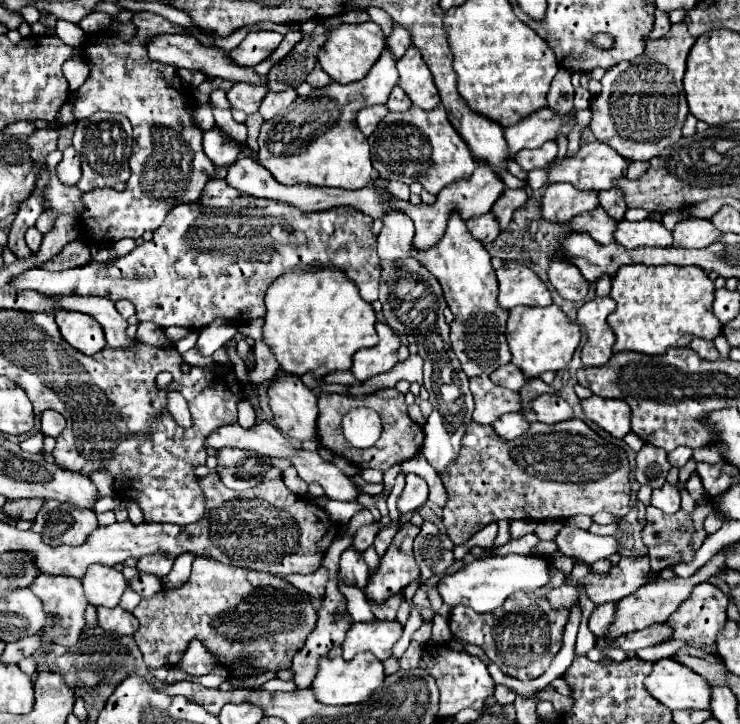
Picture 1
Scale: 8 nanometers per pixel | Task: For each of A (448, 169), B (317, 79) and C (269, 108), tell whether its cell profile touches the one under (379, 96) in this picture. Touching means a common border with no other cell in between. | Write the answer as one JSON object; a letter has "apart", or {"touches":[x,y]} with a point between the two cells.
{"A":{"touches":[370,156]},"B":{"touches":[322,87]},"C":{"touches":[289,105]}}

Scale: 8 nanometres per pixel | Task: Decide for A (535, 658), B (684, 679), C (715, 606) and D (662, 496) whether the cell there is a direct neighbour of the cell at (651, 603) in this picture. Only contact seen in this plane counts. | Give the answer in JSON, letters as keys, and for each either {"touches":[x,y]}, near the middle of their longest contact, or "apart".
{"A":"apart","B":"apart","C":{"touches":[684,600]},"D":"apart"}

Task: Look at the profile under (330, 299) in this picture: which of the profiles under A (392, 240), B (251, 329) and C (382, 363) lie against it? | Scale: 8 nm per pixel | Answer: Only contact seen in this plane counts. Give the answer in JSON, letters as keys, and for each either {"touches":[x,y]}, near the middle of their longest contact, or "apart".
{"A":"apart","B":{"touches":[262,330]},"C":{"touches":[366,347]}}

